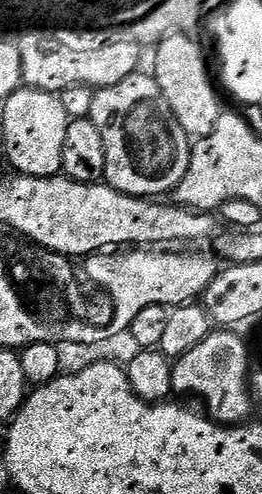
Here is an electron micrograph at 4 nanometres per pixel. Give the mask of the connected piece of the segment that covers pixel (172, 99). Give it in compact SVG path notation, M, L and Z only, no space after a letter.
M174 34L158 43L154 51L156 54L153 76L169 108L173 108L173 116L177 116L181 128L185 128L185 132L192 139L198 140L213 132L221 107L219 107L220 91L217 86L215 91L215 86L211 83L211 74L207 71L207 62L203 59L203 50L193 39L194 37L185 34Z

